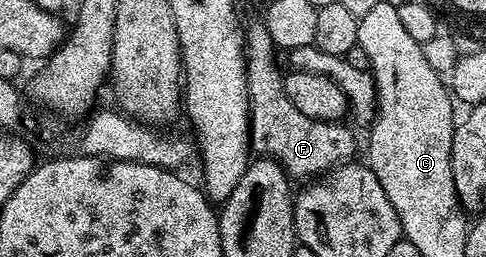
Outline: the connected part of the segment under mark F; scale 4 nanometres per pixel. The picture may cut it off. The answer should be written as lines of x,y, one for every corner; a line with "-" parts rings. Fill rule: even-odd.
258,20
250,27
245,27
244,54
246,87
250,97
251,151
255,155
278,162
294,180
314,180
349,163
354,154
355,131
342,122
312,120
304,116
304,112
298,111
292,100
288,100
288,92
284,92
282,87
284,70
278,67
278,62
274,59
276,47
272,36
268,36
265,21

